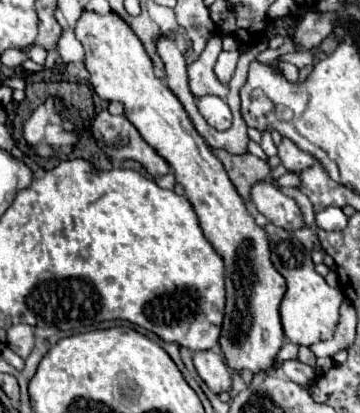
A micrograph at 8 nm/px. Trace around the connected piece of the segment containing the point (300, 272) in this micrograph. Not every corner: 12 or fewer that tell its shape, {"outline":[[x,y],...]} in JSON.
{"outline":[[267,223],[273,267],[287,281],[285,339],[331,339],[337,287],[293,233]]}

